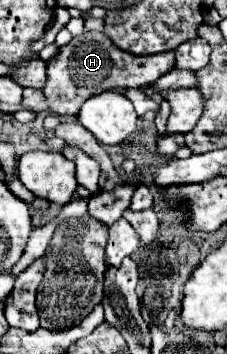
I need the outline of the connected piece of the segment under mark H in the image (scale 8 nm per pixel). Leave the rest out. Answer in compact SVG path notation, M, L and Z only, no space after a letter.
M85 32L83 36L73 38L67 46L59 50L59 54L47 62L47 84L43 94L49 102L49 110L55 114L75 116L85 100L101 90L113 88L147 88L157 82L161 74L173 70L173 54L155 54L155 56L133 56L117 46L99 32Z

